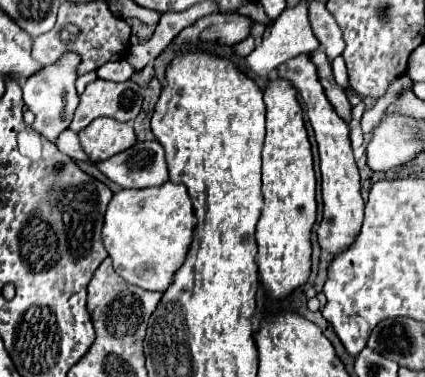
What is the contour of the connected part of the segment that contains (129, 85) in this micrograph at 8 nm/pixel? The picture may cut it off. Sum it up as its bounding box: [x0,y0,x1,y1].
[69,79,143,131]

